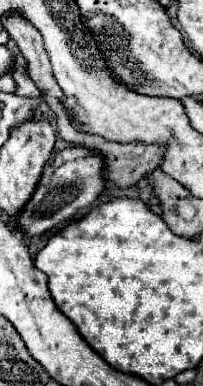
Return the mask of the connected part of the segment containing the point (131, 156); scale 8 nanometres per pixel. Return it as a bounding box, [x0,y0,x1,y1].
[42,93,166,188]

